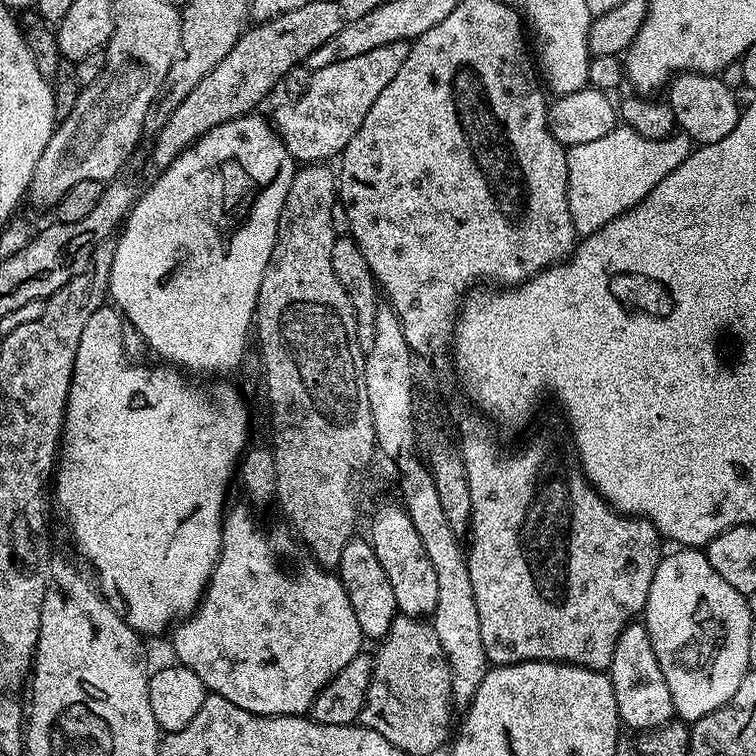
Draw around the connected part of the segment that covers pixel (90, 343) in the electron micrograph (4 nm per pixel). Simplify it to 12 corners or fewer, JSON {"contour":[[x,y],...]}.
{"contour":[[74,358],[56,500],[145,637],[195,612],[248,438],[236,388]]}

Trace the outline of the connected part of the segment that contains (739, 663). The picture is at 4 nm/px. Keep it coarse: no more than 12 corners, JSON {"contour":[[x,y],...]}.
{"contour":[[684,546],[642,613],[673,713],[718,710],[749,672],[748,597]]}

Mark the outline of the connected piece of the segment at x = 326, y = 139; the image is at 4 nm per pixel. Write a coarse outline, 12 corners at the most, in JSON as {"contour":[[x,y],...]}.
{"contour":[[399,40],[315,69],[276,134],[297,162],[339,157],[402,70]]}

